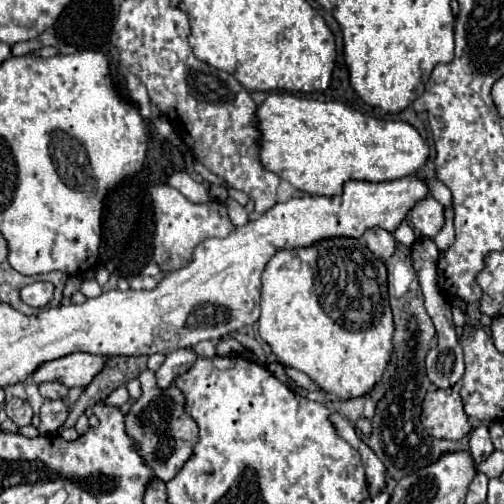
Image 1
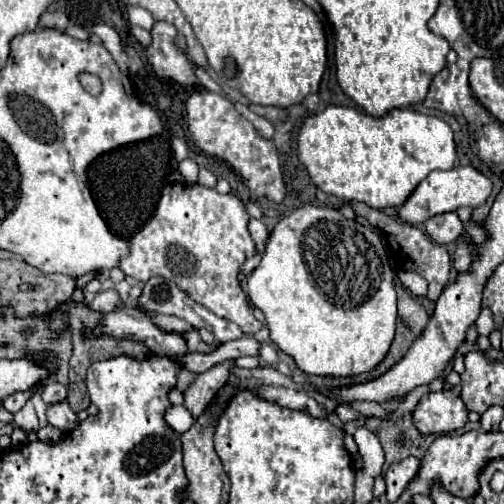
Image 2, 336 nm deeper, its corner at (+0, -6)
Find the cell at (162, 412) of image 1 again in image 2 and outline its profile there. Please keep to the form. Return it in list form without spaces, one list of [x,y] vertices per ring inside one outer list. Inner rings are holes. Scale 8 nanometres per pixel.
[[[224,361],[206,373],[200,373],[196,381],[184,391],[184,407],[192,413],[194,419],[198,419],[204,409],[210,405],[214,395],[226,385],[230,373],[234,369],[234,361]]]

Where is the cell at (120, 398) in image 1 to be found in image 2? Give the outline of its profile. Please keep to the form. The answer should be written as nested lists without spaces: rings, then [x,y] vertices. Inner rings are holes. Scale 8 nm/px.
[[[178,405],[178,407],[168,407],[168,409],[164,411],[164,421],[166,421],[176,433],[186,433],[186,431],[192,427],[192,423],[194,423],[192,415],[188,415],[188,411],[186,411],[182,405]]]

